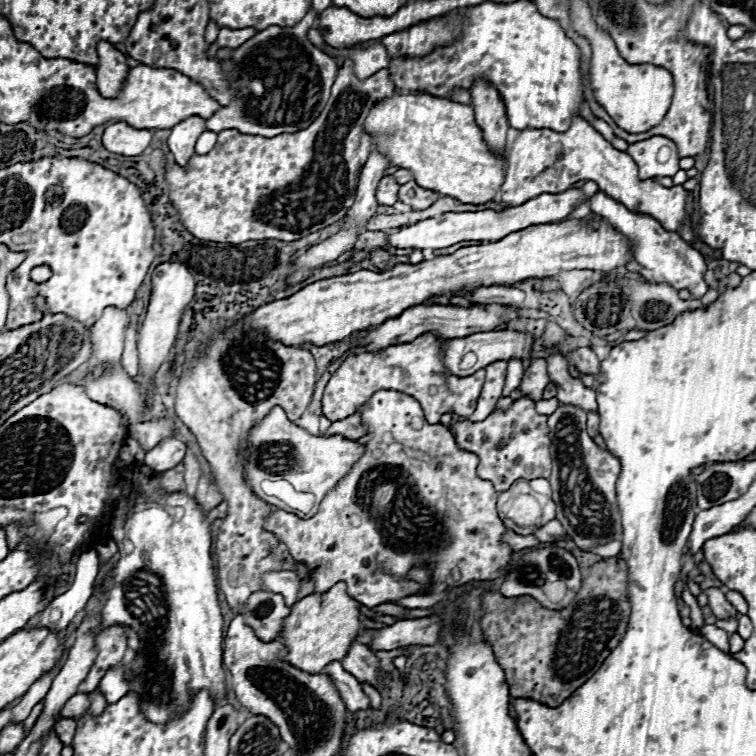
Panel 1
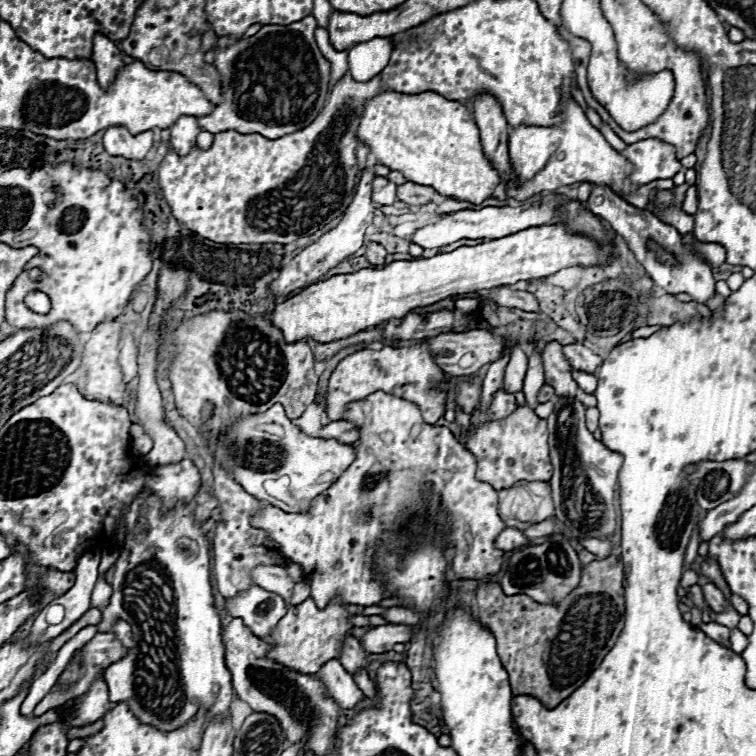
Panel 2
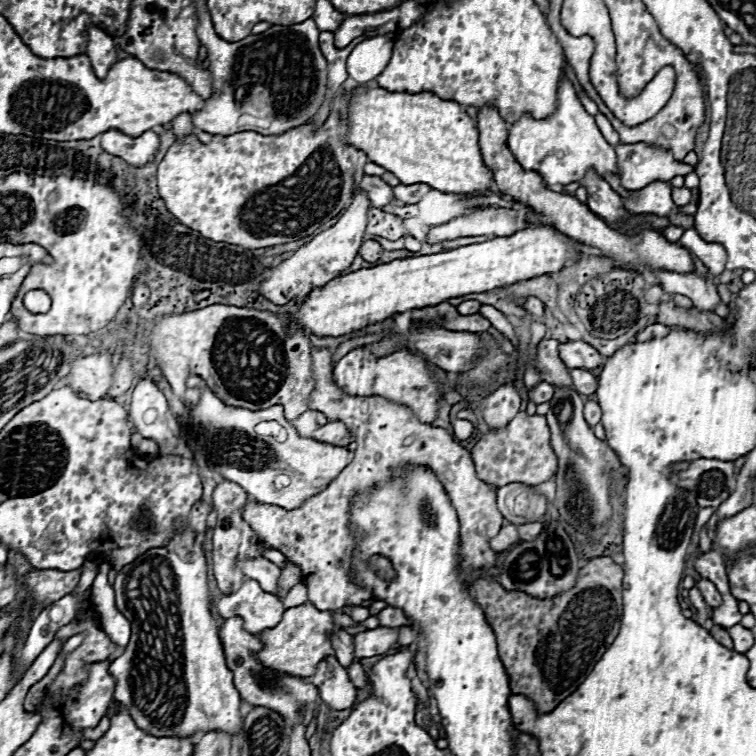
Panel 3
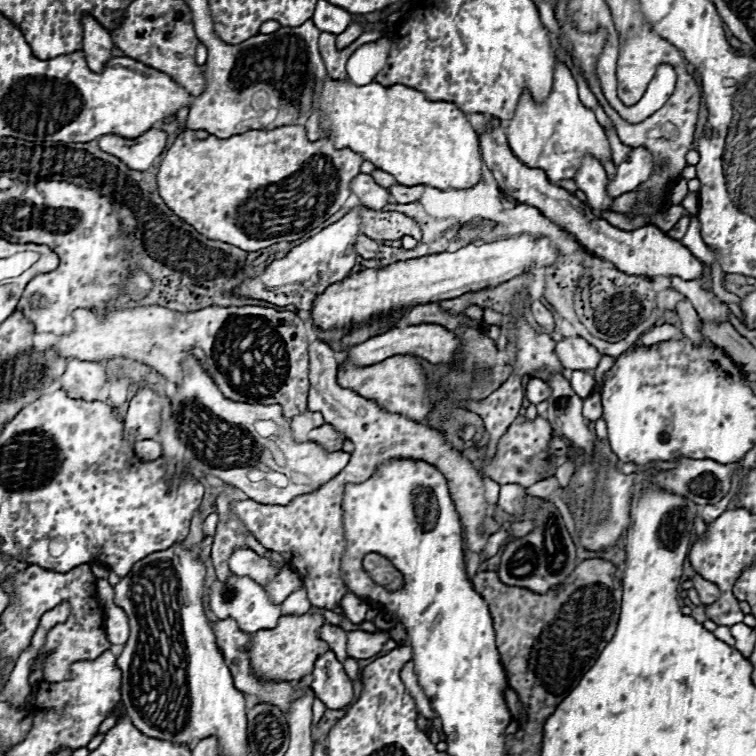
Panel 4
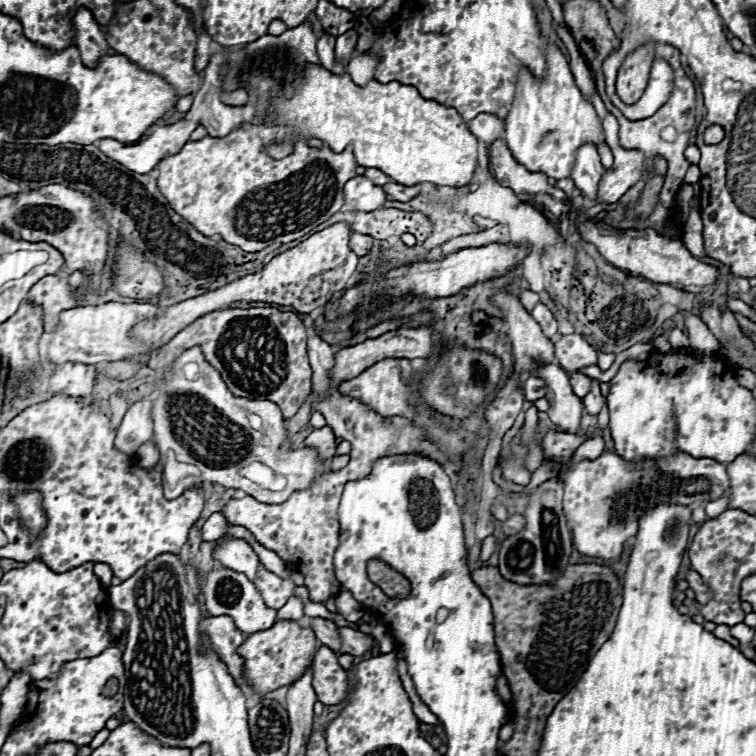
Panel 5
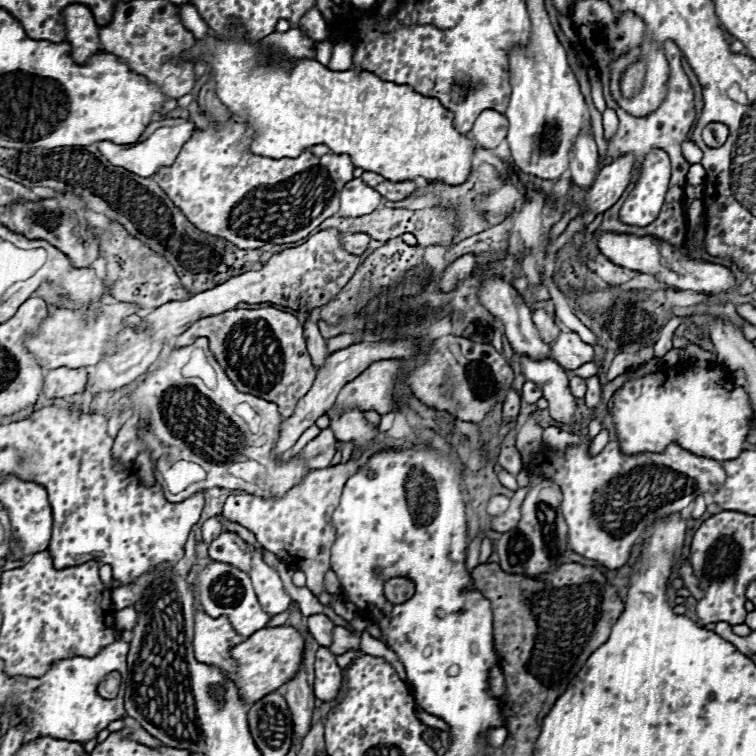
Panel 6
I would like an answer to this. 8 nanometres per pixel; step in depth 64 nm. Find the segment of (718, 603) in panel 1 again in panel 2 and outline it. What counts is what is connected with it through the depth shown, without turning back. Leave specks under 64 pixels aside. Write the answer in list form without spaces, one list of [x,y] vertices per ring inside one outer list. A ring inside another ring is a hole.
[[[710,582],[710,584],[704,584],[704,586],[702,586],[702,592],[704,592],[704,598],[706,598],[708,606],[710,606],[714,612],[722,612],[722,610],[726,610],[728,602],[726,602],[724,594],[722,594],[712,582]]]

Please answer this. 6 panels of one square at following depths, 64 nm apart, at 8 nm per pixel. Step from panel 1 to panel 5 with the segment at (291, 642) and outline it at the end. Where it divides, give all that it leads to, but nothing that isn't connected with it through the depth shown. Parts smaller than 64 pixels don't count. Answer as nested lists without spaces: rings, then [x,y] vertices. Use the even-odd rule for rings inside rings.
[[[294,620],[276,622],[268,630],[258,630],[246,638],[246,642],[236,650],[244,656],[244,680],[248,680],[248,688],[256,696],[264,696],[280,686],[288,686],[302,676],[302,672],[310,666],[312,656],[320,648],[320,642],[312,636],[312,628],[302,628]]]

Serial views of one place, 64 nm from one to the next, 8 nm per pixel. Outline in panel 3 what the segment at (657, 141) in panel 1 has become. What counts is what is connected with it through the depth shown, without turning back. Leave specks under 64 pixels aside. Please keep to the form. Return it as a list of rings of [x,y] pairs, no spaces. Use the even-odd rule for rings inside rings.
[[[616,144],[616,156],[620,160],[620,186],[624,190],[640,190],[654,180],[672,180],[674,176],[686,176],[694,172],[694,166],[678,164],[670,152],[648,144]]]

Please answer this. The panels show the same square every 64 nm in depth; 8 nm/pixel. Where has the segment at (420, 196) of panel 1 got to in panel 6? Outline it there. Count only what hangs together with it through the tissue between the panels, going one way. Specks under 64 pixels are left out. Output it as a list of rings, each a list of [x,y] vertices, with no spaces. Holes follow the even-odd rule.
[[[384,180],[376,186],[376,190],[386,198],[386,200],[402,200],[402,198],[408,198],[418,186],[412,182],[412,180],[404,180],[404,182],[392,182],[392,180]]]

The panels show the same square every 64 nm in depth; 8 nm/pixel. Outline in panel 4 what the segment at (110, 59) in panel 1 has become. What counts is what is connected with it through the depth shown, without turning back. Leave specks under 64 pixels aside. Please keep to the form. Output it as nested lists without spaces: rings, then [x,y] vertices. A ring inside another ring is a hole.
[[[84,16],[82,20],[82,52],[84,58],[90,66],[90,70],[94,72],[102,72],[104,64],[112,58],[112,40],[110,40],[110,32],[104,30],[92,16]]]

